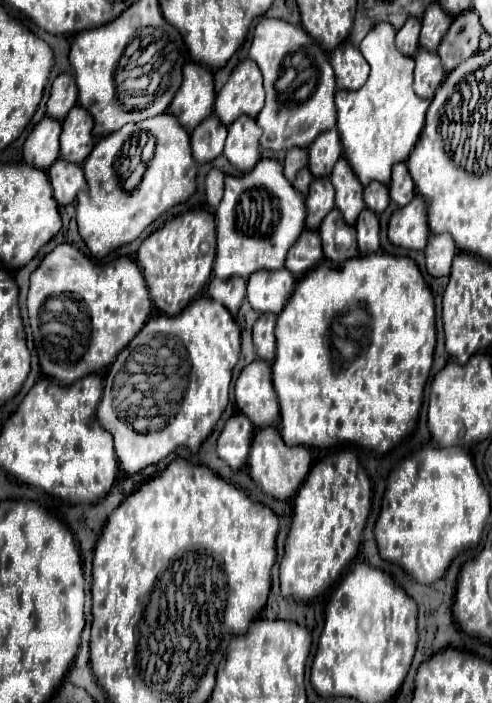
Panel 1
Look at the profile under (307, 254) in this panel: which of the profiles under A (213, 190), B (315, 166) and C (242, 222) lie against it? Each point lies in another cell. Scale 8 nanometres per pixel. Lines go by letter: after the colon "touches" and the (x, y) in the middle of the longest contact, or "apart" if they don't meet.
A: apart
B: apart
C: touches (289, 247)

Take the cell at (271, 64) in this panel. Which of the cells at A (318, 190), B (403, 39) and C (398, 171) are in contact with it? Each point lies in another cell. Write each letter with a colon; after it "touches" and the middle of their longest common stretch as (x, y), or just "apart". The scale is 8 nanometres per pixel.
A: apart
B: apart
C: apart

